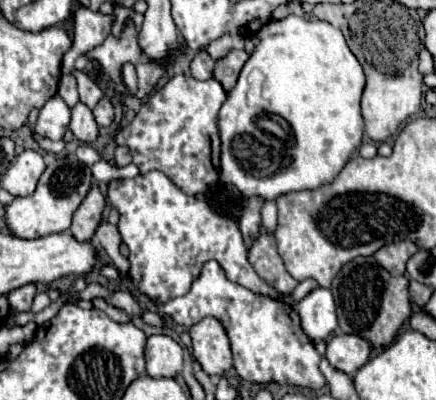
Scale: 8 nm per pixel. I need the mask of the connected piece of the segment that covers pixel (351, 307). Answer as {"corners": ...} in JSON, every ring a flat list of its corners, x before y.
{"corners":[[359,256,345,264,333,278,331,292,337,304,339,328,345,334,365,338,373,348,389,346,403,322,411,316,409,280,405,276,391,276,373,260,373,256]]}

